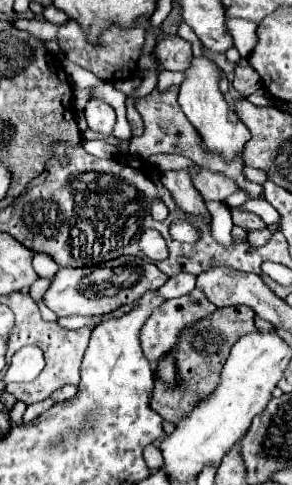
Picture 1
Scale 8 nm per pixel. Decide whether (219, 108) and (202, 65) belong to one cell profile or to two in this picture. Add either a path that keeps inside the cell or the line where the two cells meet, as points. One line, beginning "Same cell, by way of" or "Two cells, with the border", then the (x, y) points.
Same cell, by way of (210, 87)

